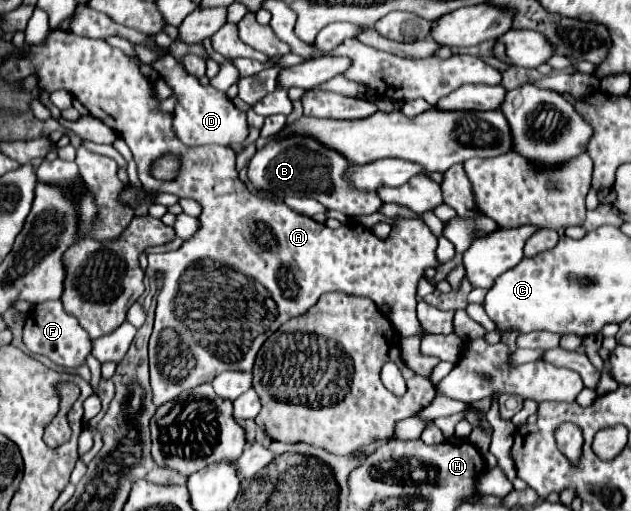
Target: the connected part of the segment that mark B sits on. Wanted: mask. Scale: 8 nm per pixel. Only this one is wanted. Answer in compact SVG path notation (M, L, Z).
M288 137L282 141L268 143L266 147L256 151L256 155L250 159L250 165L248 165L248 179L256 191L268 193L276 199L284 199L290 195L314 197L324 207L338 209L348 217L368 215L368 213L378 211L382 201L378 199L378 195L374 191L368 191L368 193L356 191L344 179L344 171L348 165L350 163L342 155L322 147L314 139Z

